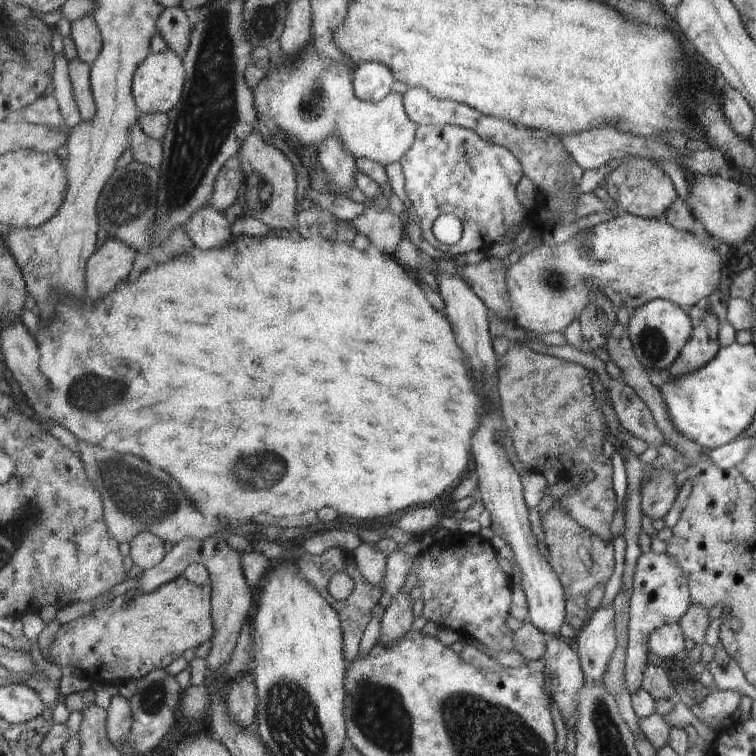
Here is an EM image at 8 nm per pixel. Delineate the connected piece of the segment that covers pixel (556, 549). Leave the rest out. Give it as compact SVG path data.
M558 502L549 508L546 516L541 519L545 544L549 555L550 568L558 575L561 585L565 588L565 622L578 633L586 622L589 622L588 594L598 586L606 584L612 576L614 568L614 546L608 540L594 536L590 530L580 526L570 514L562 510Z

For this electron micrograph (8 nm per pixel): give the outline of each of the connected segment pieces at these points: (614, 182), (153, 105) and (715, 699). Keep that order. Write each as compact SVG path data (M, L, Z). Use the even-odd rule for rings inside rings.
M626 156L604 180L602 186L626 213L642 218L664 218L666 210L677 200L678 193L670 178L650 159Z
M169 48L151 54L138 68L134 78L134 96L143 114L166 113L181 100L184 84L182 60Z
M714 690L698 703L695 710L702 724L715 729L724 718L730 717L739 706L743 695L734 690Z

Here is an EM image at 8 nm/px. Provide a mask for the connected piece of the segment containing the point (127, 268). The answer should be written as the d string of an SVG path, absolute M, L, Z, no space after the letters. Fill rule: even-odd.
M118 238L109 239L98 249L94 258L90 258L88 266L88 286L92 302L100 302L104 296L112 294L120 286L120 282L130 276L138 251Z

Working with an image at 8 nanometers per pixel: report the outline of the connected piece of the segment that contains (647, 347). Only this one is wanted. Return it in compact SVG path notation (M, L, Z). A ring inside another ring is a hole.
M654 298L642 304L637 310L630 311L630 320L626 326L632 348L636 351L642 366L650 373L668 370L674 360L680 356L686 342L693 334L693 324L688 313L677 303L666 299Z

